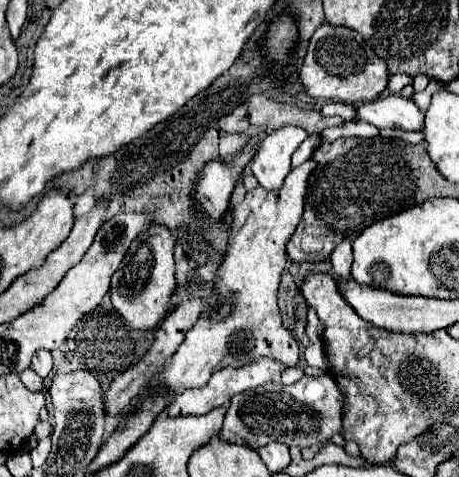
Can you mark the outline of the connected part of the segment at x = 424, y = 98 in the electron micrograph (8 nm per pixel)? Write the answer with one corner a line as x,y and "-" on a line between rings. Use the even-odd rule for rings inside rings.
429,80
429,84
427,84
427,88
423,90
423,92
419,92
419,94
413,94
413,102
425,112
427,110
427,106
429,106
429,102
431,102
431,96
435,94
435,90
439,90
443,84
441,82
437,82
437,80

